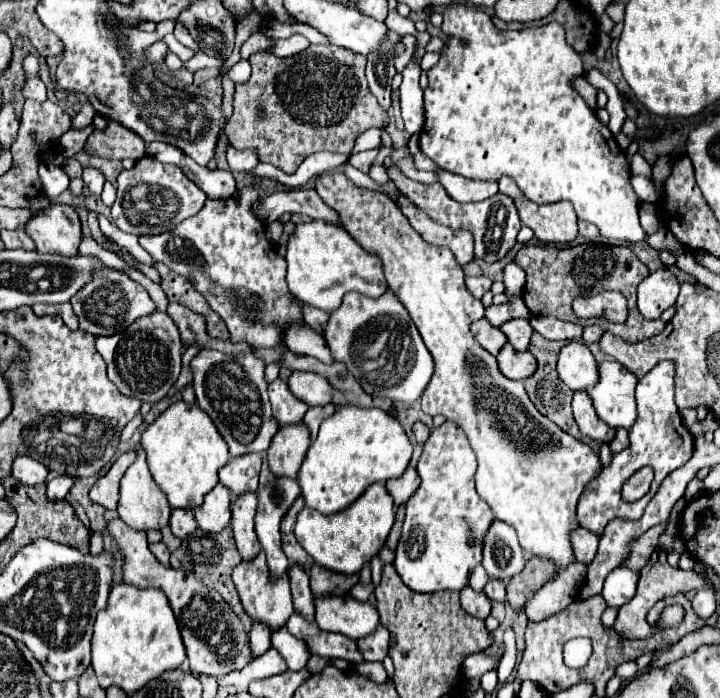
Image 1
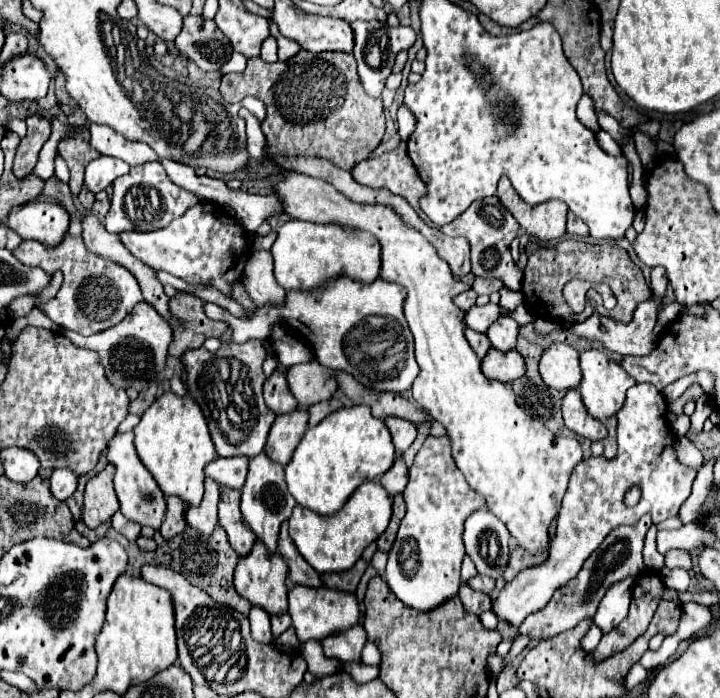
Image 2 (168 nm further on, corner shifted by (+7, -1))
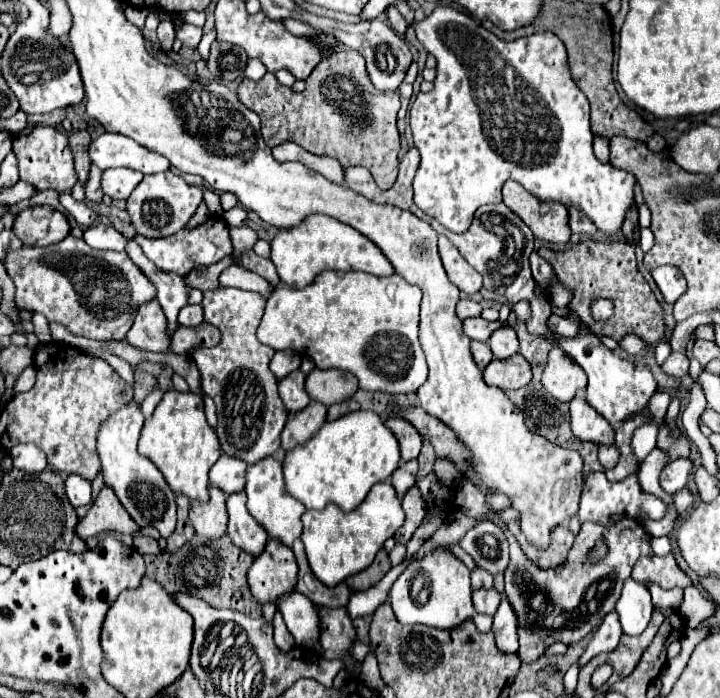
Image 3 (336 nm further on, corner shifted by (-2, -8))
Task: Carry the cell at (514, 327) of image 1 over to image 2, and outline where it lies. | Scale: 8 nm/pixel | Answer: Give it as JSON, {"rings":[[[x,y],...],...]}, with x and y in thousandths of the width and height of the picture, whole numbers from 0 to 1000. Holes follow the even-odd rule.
{"rings":[[[693,454],[679,471],[676,471],[676,483],[682,489],[682,494],[693,503],[707,503],[715,500],[718,494],[718,483],[721,483],[721,463],[710,454]]]}

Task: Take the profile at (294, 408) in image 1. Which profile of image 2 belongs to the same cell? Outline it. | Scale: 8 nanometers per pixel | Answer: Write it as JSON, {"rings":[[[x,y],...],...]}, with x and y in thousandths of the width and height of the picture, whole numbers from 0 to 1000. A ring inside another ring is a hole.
{"rings":[[[388,529],[368,546],[365,563],[368,563],[371,583],[382,595],[396,595],[396,592],[404,592],[404,589],[413,586],[413,574],[404,566],[404,560],[399,554],[399,543]]]}

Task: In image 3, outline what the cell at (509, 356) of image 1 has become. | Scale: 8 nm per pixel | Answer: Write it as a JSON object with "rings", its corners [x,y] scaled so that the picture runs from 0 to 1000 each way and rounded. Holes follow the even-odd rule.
{"rings":[[[714,507],[706,516],[683,516],[669,533],[675,550],[697,559],[719,559],[739,542],[739,527],[725,507]]]}

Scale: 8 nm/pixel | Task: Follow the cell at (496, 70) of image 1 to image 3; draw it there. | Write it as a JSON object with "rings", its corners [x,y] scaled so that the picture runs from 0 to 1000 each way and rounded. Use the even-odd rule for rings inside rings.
{"rings":[[[608,9],[597,23],[592,23],[583,32],[572,32],[572,40],[578,46],[578,54],[583,57],[583,63],[608,86],[608,109],[603,117],[603,129],[594,135],[586,135],[578,140],[572,158],[569,158],[569,183],[575,192],[575,209],[583,218],[583,241],[575,252],[575,289],[583,301],[589,301],[594,309],[600,309],[603,315],[608,315],[614,324],[619,324],[628,332],[647,332],[656,309],[661,304],[661,298],[667,298],[669,292],[692,292],[697,289],[697,264],[711,255],[719,264],[725,264],[733,275],[739,275],[742,281],[747,281],[750,287],[772,287],[783,295],[797,295],[803,301],[808,301],[811,307],[817,307],[825,321],[831,324],[831,330],[842,332],[842,335],[853,335],[861,330],[864,315],[869,301],[875,298],[875,289],[881,284],[881,252],[875,246],[858,244],[850,235],[836,235],[828,229],[825,218],[822,218],[822,189],[819,189],[819,155],[817,155],[817,140],[803,129],[803,123],[797,120],[792,103],[789,103],[789,80],[786,80],[786,69],[781,63],[781,57],[764,46],[756,49],[739,49],[733,54],[719,54],[714,60],[700,60],[694,54],[689,54],[683,46],[672,43],[664,32],[658,32],[653,23],[625,11],[625,9]]]}

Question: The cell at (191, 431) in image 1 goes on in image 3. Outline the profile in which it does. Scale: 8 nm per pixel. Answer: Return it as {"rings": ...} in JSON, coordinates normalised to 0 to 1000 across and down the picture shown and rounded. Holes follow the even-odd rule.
{"rings":[[[233,559],[214,593],[200,605],[192,645],[217,665],[242,705],[250,705],[264,716],[289,716],[289,673],[306,656],[306,639],[297,616],[286,605],[278,564]]]}

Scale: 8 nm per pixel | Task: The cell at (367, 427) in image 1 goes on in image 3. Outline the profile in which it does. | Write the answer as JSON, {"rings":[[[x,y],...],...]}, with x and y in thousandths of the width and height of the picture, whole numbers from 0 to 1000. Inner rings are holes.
{"rings":[[[497,587],[464,605],[450,605],[436,628],[400,645],[392,659],[397,699],[411,716],[436,731],[464,719],[481,734],[500,725],[517,693],[539,688],[553,665],[553,630],[533,610],[531,599],[514,587]]]}

